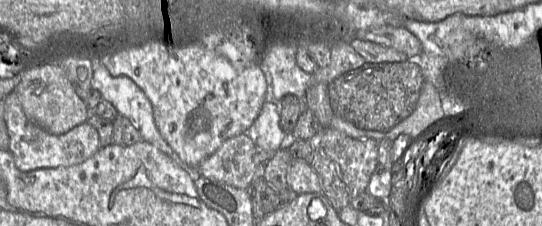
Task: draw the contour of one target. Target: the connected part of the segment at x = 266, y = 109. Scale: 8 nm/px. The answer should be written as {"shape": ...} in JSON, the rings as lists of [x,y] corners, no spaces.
{"shape":[[[266,102],[251,126],[253,140],[258,148],[274,154],[285,146],[289,134],[280,127],[280,102]]]}

